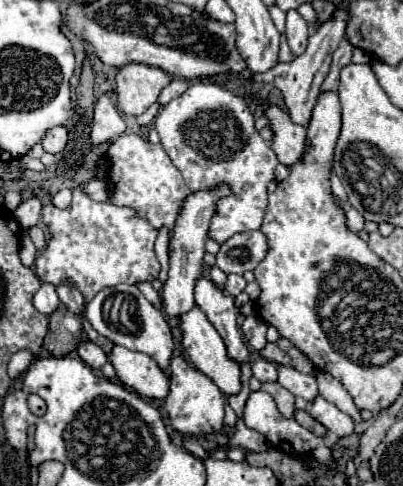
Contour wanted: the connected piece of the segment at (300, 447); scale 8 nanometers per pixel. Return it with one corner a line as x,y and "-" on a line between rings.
264,391
250,393
250,397
246,401
246,407
244,407
244,423
250,429
260,431
274,447
282,447
284,445
284,447
292,447
298,453
312,453
320,463
328,463
328,459
330,459
330,449
324,445
324,439
316,437
314,433
310,433
308,429
304,429
296,419
282,417
280,411
276,409
274,399
268,393
264,393

